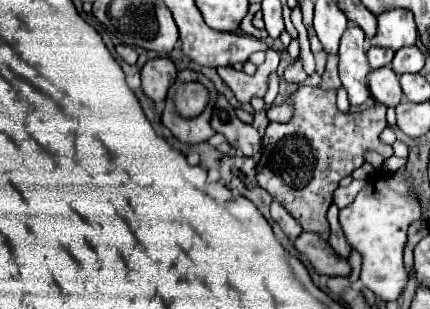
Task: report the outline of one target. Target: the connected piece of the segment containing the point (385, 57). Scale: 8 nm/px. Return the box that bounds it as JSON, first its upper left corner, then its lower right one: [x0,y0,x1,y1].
[368,47,394,69]

